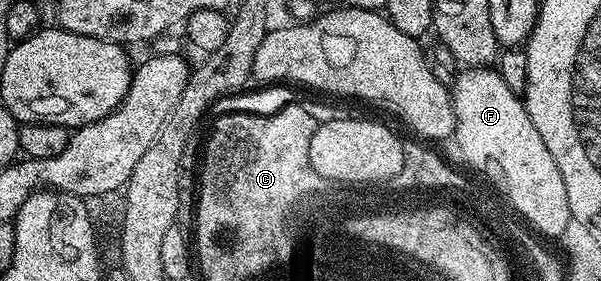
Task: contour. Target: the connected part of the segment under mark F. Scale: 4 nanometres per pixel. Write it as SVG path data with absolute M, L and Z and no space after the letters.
M491 66L464 67L454 77L449 91L451 105L455 111L453 140L462 152L462 159L468 160L471 164L487 164L492 160L503 175L504 190L502 191L509 194L513 206L536 233L544 232L547 236L559 238L563 232L568 231L572 227L573 217L569 210L569 194L565 194L565 178L561 178L561 170L553 154L549 154L549 146L543 141L541 134L537 134L537 126L533 126L527 113L526 103L521 99L520 93L510 88L505 78L501 78L498 70Z

